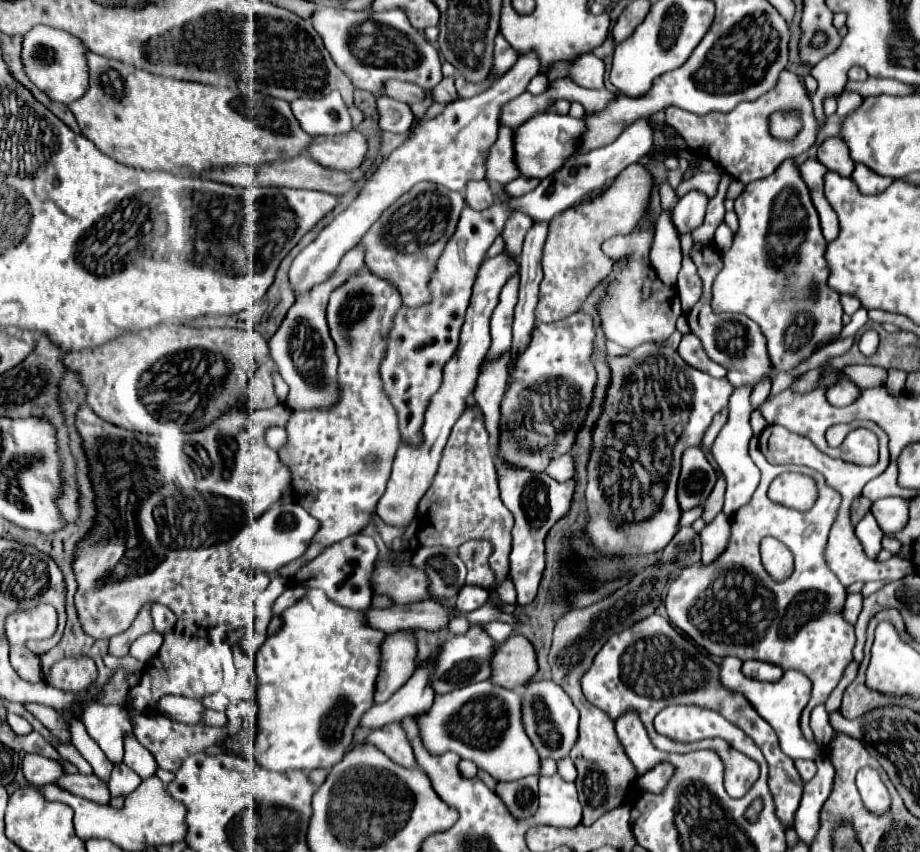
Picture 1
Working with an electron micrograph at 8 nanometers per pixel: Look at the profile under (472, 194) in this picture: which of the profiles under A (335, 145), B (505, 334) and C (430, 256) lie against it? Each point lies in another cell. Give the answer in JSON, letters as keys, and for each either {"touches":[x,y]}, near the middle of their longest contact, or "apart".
{"A":"apart","B":"apart","C":{"touches":[463,199]}}

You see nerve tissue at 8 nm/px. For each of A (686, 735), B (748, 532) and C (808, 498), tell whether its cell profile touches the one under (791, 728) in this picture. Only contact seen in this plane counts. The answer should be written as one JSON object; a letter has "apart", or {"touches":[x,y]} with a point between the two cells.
{"A":"apart","B":{"touches":[806,703]},"C":"apart"}

